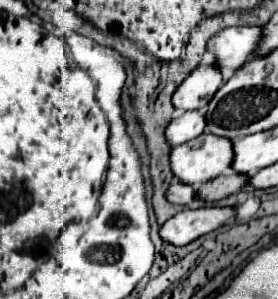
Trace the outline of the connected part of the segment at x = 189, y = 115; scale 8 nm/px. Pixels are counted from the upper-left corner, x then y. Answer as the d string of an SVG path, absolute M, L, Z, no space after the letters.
M199 111L175 113L165 129L167 143L169 143L169 147L177 147L181 143L187 143L187 141L199 137L203 133L203 129L205 129L205 117Z

